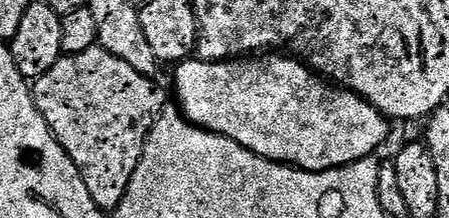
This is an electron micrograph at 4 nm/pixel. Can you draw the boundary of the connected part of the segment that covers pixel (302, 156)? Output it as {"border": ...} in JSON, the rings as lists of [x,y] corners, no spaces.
{"border":[[[261,53],[256,57],[226,59],[224,63],[208,63],[206,59],[190,57],[184,63],[176,64],[175,71],[177,71],[178,99],[176,102],[179,104],[181,114],[190,123],[194,123],[197,127],[202,127],[204,131],[222,135],[239,145],[243,145],[243,149],[255,153],[258,159],[268,161],[273,165],[288,165],[302,171],[333,171],[336,167],[345,167],[348,163],[370,158],[374,153],[377,153],[373,151],[379,150],[384,145],[385,138],[389,135],[390,120],[381,115],[379,109],[372,107],[365,99],[356,95],[354,91],[346,91],[332,82],[326,81],[317,72],[310,71],[300,59],[290,57],[285,53]]]}

